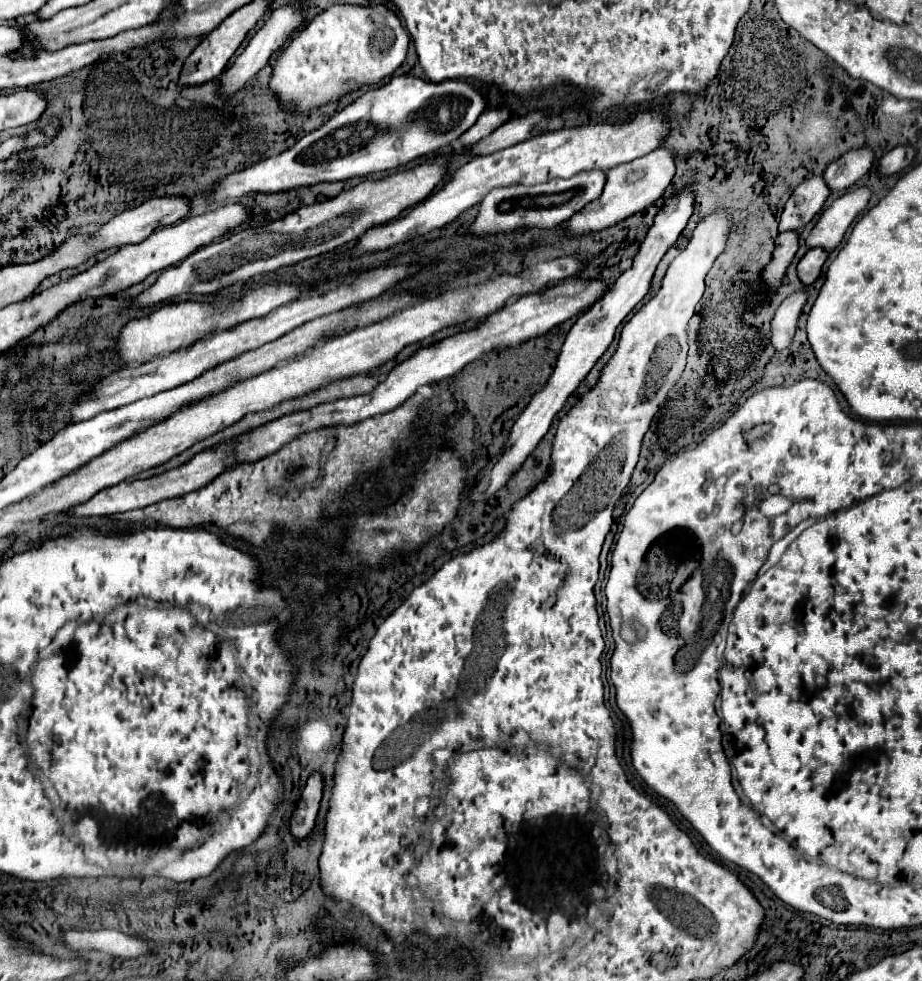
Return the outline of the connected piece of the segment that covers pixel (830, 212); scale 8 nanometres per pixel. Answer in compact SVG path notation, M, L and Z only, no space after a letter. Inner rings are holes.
M859 187L835 199L833 205L829 205L821 213L813 231L805 239L807 249L821 247L825 251L833 251L843 241L845 231L849 229L853 219L867 207L869 197L871 197L871 191L867 187Z

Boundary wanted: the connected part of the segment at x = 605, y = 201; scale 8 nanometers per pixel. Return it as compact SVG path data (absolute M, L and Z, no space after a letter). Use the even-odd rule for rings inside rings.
M655 149L653 153L649 153L645 157L639 157L625 165L617 165L617 167L609 169L603 195L563 223L565 235L581 237L587 233L595 233L595 231L607 229L607 227L631 217L633 213L639 213L641 209L649 207L663 195L663 191L671 183L673 175L675 175L675 159L669 153L669 149Z

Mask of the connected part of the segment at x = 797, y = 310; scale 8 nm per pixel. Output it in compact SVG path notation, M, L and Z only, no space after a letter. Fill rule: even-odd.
M807 287L799 293L793 293L789 299L785 299L781 303L781 307L777 309L773 321L771 321L771 345L773 349L779 353L783 349L787 349L793 341L793 335L797 331L797 319L801 315L803 305L807 303Z

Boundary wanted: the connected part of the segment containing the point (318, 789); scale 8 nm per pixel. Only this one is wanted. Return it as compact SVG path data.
M313 773L301 793L301 799L291 815L291 835L295 841L307 839L315 825L315 817L319 811L319 801L323 795L323 779L319 773Z

